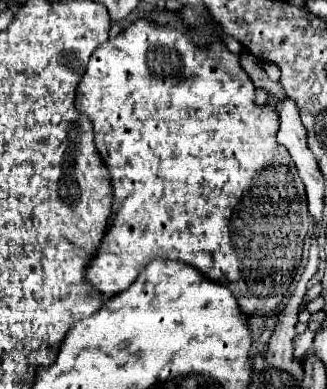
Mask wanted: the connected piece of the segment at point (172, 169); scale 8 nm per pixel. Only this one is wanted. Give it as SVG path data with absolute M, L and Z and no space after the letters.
M136 19L130 27L126 27L118 37L108 39L106 43L98 45L94 55L90 57L90 63L86 67L86 73L82 75L82 81L76 89L76 107L84 115L90 117L94 125L96 135L96 149L110 169L112 175L112 187L114 187L114 203L112 203L112 217L110 227L104 235L102 247L98 249L98 255L92 259L90 267L86 269L86 281L92 287L98 287L104 295L108 293L120 293L128 289L134 279L138 277L140 269L148 265L156 255L162 255L166 259L180 259L210 279L216 279L218 283L228 285L228 289L238 299L240 309L252 317L254 313L270 313L278 309L288 293L288 287L294 279L296 269L302 261L302 247L304 239L310 229L310 215L308 215L308 203L306 203L306 191L304 183L294 167L294 161L286 147L278 145L276 131L278 131L278 111L274 105L258 105L254 101L254 85L246 71L240 67L240 57L230 53L222 41L212 41L206 47L198 47L192 41L190 31L182 31L168 25L158 25L150 19Z

